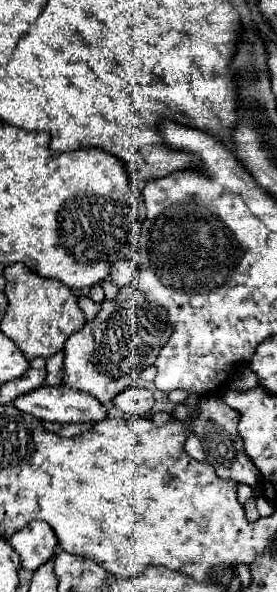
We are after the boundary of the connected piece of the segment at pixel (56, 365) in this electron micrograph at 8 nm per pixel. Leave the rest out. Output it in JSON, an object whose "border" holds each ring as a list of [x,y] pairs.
{"border":[[[57,353],[47,359],[47,379],[45,385],[57,387],[63,383],[63,353]]]}

